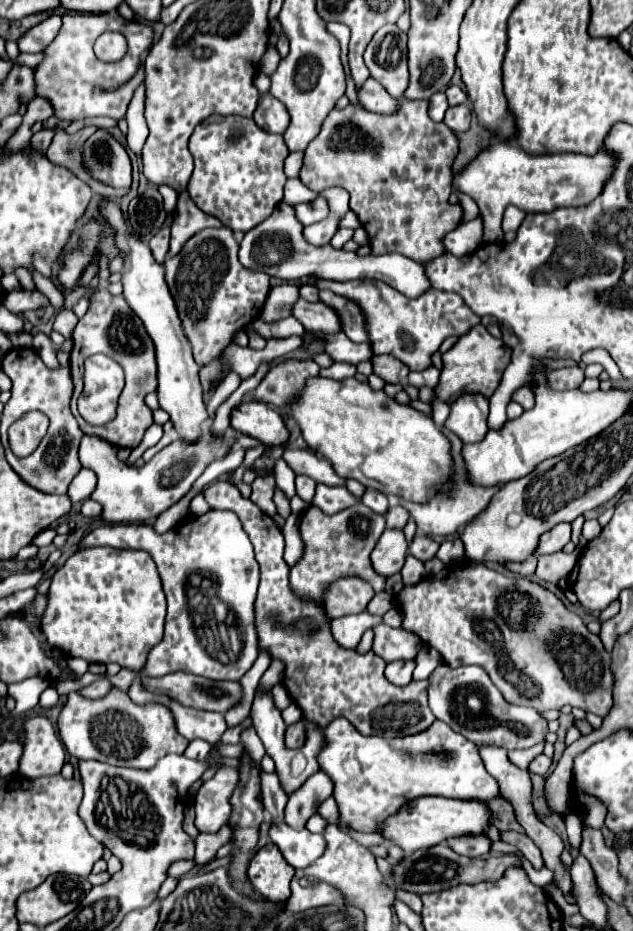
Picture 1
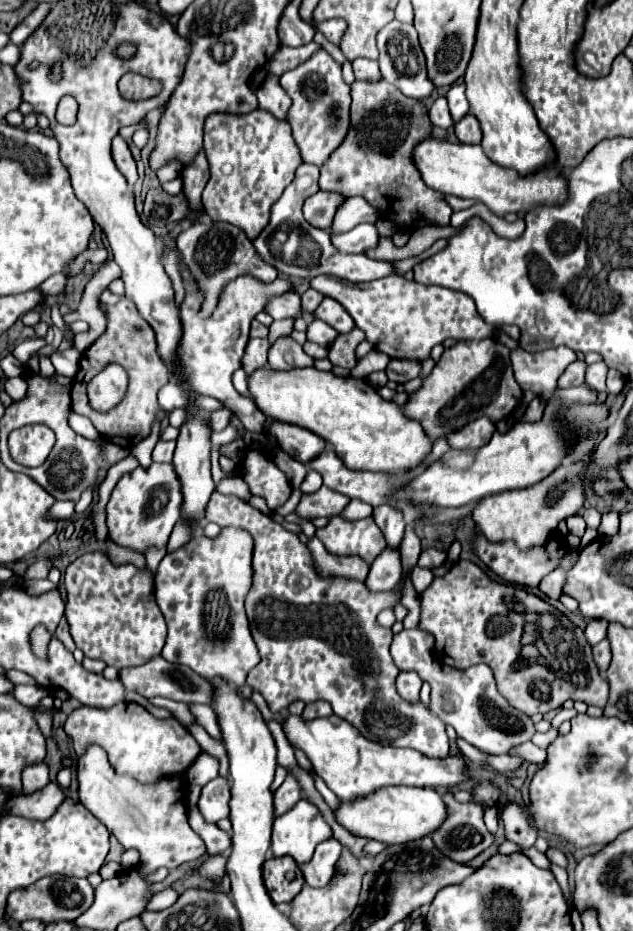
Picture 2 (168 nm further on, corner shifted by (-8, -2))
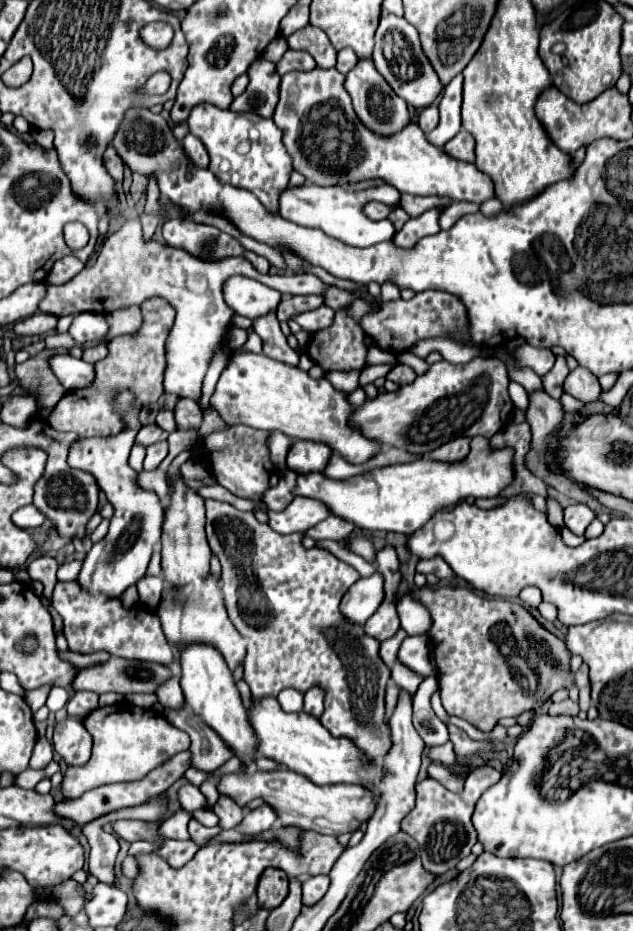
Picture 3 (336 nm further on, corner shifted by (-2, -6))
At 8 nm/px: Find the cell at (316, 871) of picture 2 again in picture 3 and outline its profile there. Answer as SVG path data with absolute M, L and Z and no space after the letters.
M311 876L303 882L303 904L315 904L329 888L329 876Z

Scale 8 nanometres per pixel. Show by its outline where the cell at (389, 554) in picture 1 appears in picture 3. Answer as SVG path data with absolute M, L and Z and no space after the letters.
M373 572L367 578L359 578L343 596L343 614L349 620L355 620L359 624L365 624L369 616L375 614L375 610L381 606L385 598L383 590L383 574Z

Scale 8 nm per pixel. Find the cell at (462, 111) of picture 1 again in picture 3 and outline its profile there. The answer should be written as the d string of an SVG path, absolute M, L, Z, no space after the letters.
M461 130L443 148L445 148L445 152L449 156L453 156L457 160L465 160L465 162L473 162L475 160L475 138L467 130Z

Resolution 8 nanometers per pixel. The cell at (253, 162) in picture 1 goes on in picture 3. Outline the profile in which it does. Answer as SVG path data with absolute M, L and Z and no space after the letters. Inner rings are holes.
M199 104L191 112L187 124L191 134L205 144L211 158L209 170L223 184L249 190L269 212L279 212L279 196L289 186L293 160L283 148L281 130L273 120L259 118L253 112L233 112L215 108L211 104ZM241 146L247 146L247 152L243 152Z

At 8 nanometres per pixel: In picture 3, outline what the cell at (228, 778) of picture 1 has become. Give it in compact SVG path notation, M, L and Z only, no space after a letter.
M185 784L181 790L179 790L179 800L181 800L181 806L187 810L187 812L195 812L195 810L209 810L209 804L207 804L207 798L205 794L193 786L193 784Z

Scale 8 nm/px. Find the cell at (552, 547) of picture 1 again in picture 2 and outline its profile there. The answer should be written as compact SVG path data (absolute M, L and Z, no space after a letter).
M581 514L569 516L567 518L567 526L569 526L569 532L575 534L575 536L583 536L583 532L585 532L585 520L583 520Z

